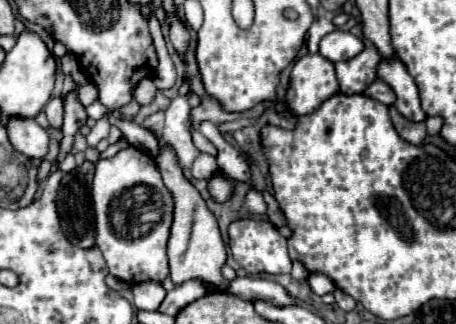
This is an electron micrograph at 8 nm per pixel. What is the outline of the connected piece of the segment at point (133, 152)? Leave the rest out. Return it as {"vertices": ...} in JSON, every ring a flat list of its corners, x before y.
{"vertices":[[127,147,121,149,115,157,99,161,95,165,95,179,93,179,93,203,95,203,97,247,101,249,107,261,109,273,131,285,143,281,163,281,169,269,165,249,173,221,173,195,163,185,153,157,137,147]]}

